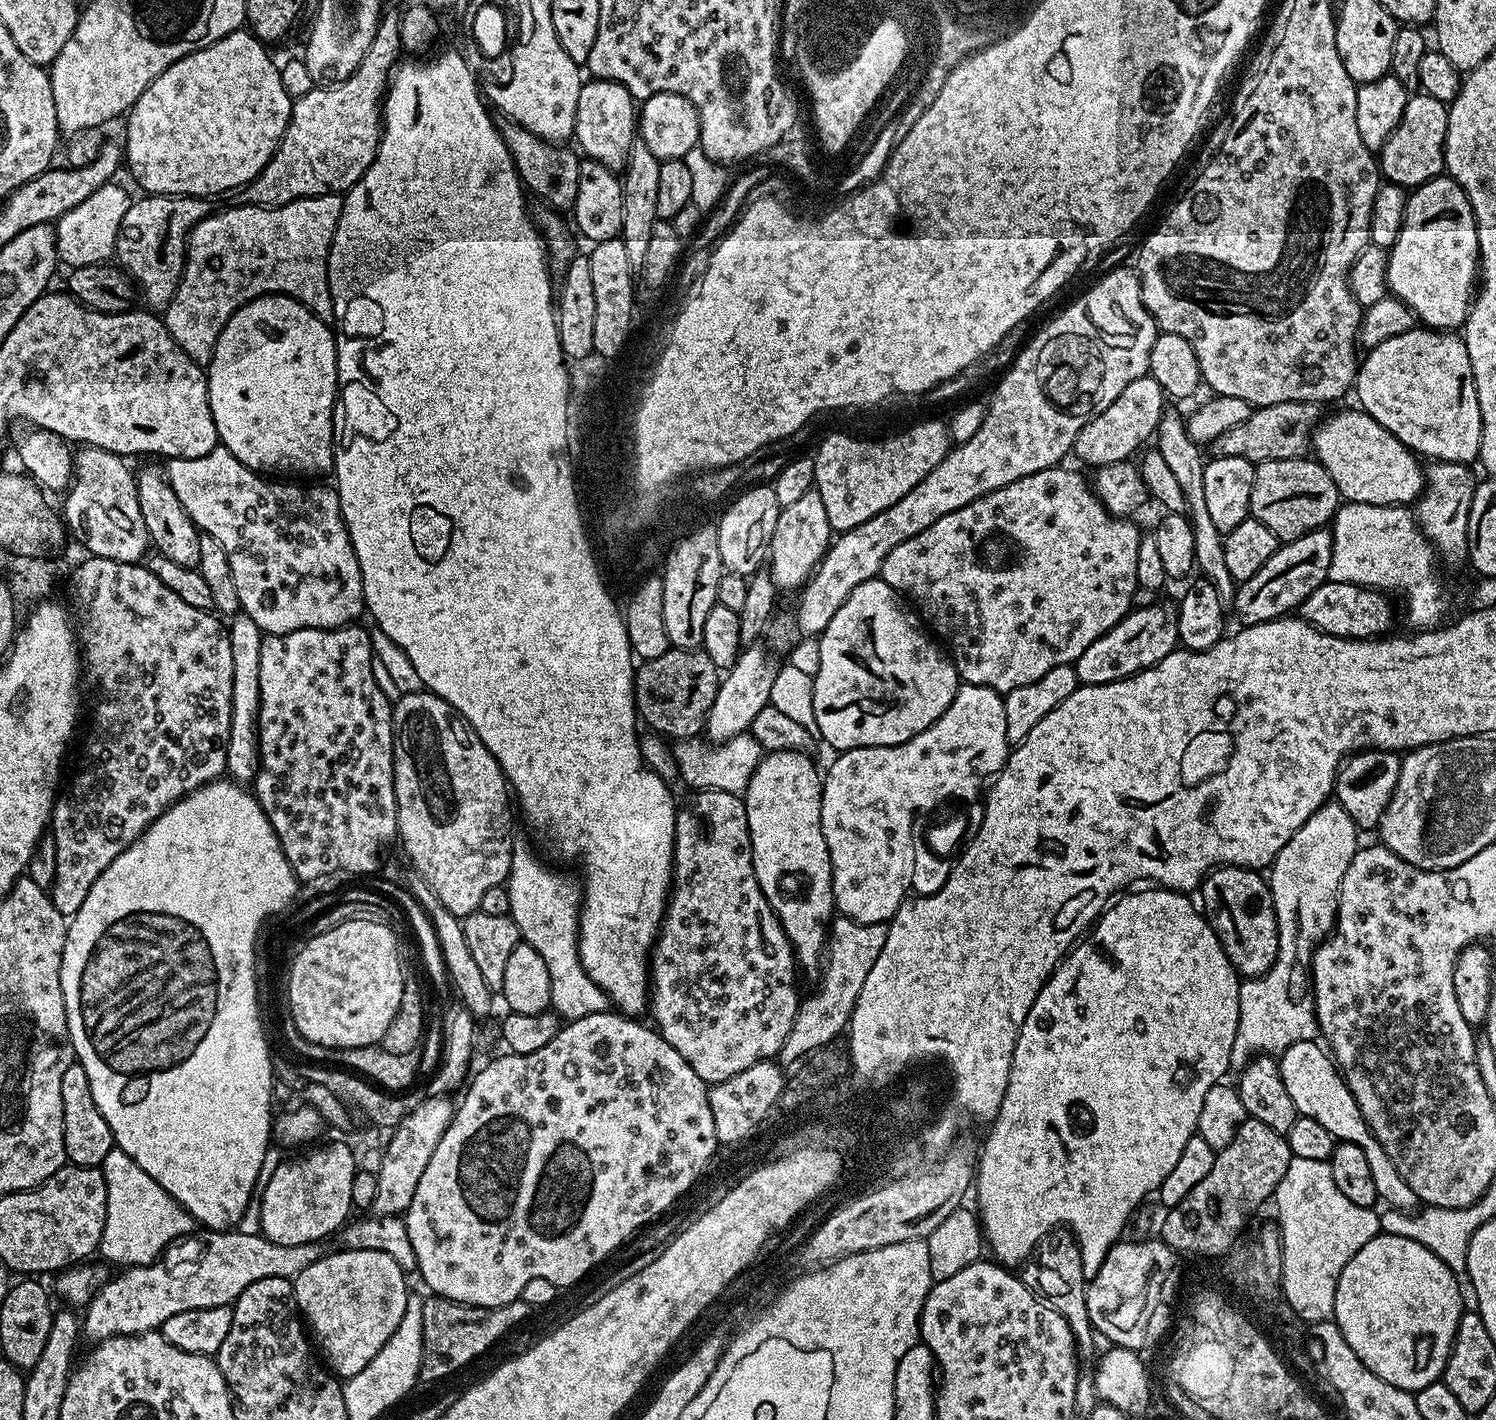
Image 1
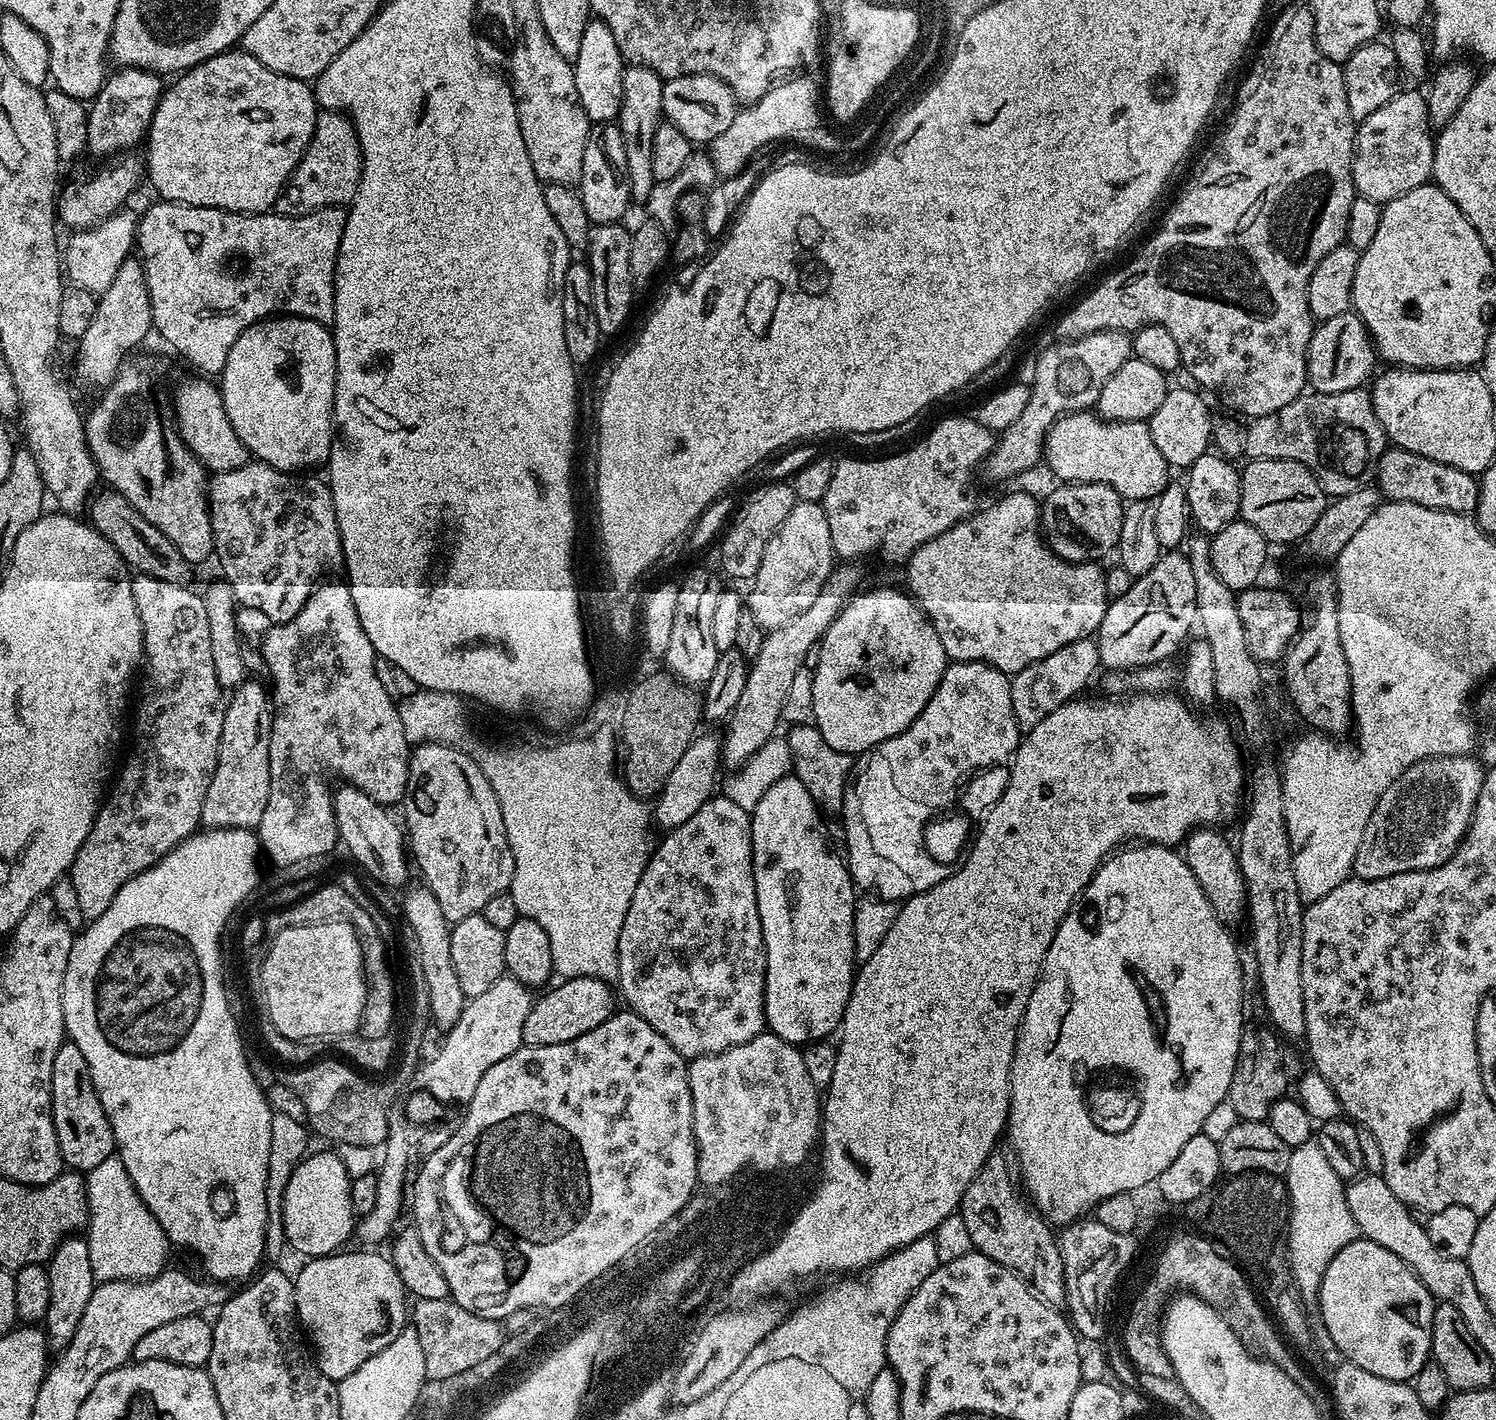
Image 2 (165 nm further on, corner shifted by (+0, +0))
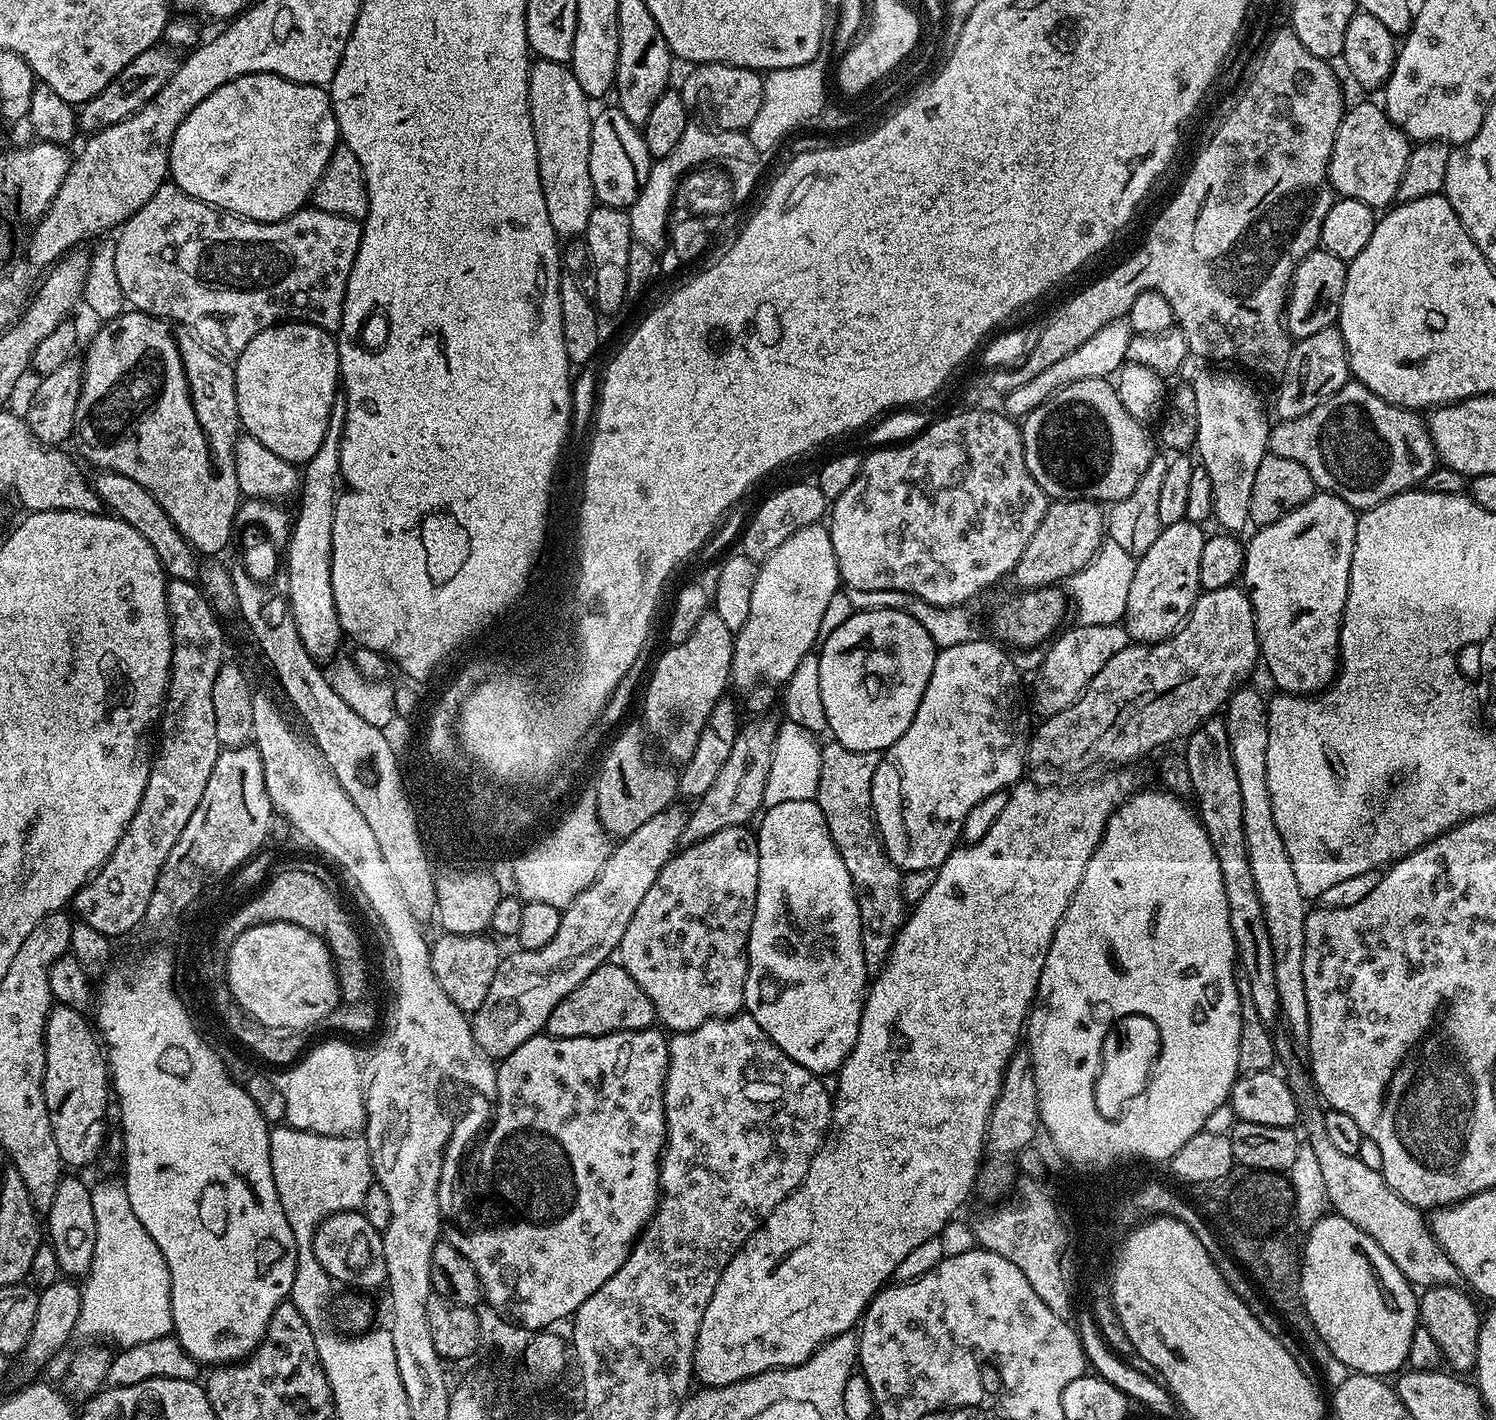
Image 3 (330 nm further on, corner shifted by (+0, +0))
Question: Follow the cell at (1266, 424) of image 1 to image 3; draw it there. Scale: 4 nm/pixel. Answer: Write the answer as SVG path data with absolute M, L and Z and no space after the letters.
M1349 382L1330 398L1326 398L1310 414L1273 423L1268 429L1268 450L1278 458L1290 458L1298 466L1306 466L1306 474L1321 492L1342 498L1350 507L1367 510L1389 500L1398 492L1415 489L1438 468L1436 447L1428 433L1425 417L1411 408L1387 404L1364 384Z

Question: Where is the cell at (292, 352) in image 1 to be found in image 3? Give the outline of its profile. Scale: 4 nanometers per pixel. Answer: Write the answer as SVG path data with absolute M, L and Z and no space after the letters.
M307 322L274 324L250 338L246 350L242 350L242 354L234 362L234 371L236 401L243 431L258 438L258 442L262 442L266 450L274 450L278 458L286 458L286 462L297 466L307 464L310 458L314 458L314 454L318 454L322 438L326 438L330 410L342 380L340 355L333 333L323 332L317 324Z

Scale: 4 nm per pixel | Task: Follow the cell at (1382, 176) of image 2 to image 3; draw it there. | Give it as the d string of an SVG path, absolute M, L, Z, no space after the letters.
M1379 103L1356 104L1347 109L1334 138L1334 150L1328 160L1328 179L1333 193L1340 198L1354 198L1366 206L1384 210L1396 200L1398 182L1406 170L1410 141L1396 128Z

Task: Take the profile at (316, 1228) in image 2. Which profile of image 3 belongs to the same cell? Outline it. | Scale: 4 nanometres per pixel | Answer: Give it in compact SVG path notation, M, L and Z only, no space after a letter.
M363 1211L339 1212L328 1217L317 1228L312 1245L318 1262L322 1262L322 1270L326 1270L333 1281L353 1284L356 1290L368 1290L364 1288L376 1288L379 1284L381 1287L388 1279L383 1235L366 1222Z

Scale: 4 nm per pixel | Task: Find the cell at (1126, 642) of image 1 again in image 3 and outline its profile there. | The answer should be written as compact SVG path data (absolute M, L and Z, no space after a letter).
M1187 518L1163 525L1150 550L1138 557L1122 621L1129 641L1151 646L1167 640L1188 619L1188 612L1202 591L1198 566L1202 566L1202 546L1206 539L1204 530Z

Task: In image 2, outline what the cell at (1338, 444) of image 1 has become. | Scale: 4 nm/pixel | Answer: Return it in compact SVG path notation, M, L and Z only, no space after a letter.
M1395 446L1389 447L1382 454L1374 480L1385 501L1410 502L1443 512L1475 513L1480 493L1480 481L1473 473L1446 466L1442 462L1434 462L1430 458L1422 458Z

